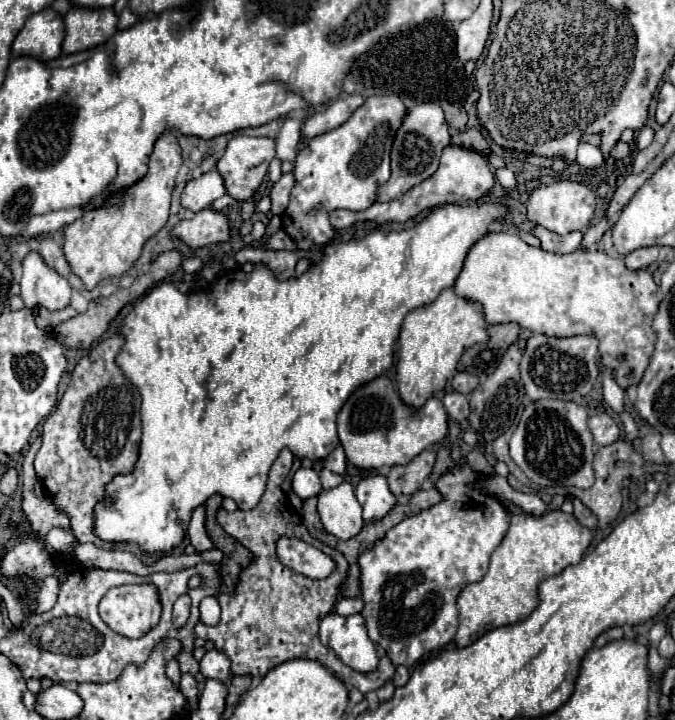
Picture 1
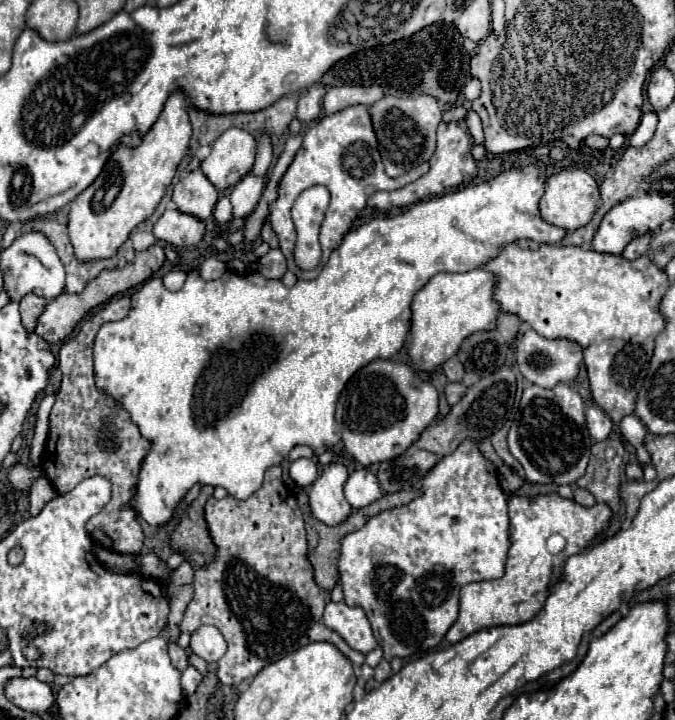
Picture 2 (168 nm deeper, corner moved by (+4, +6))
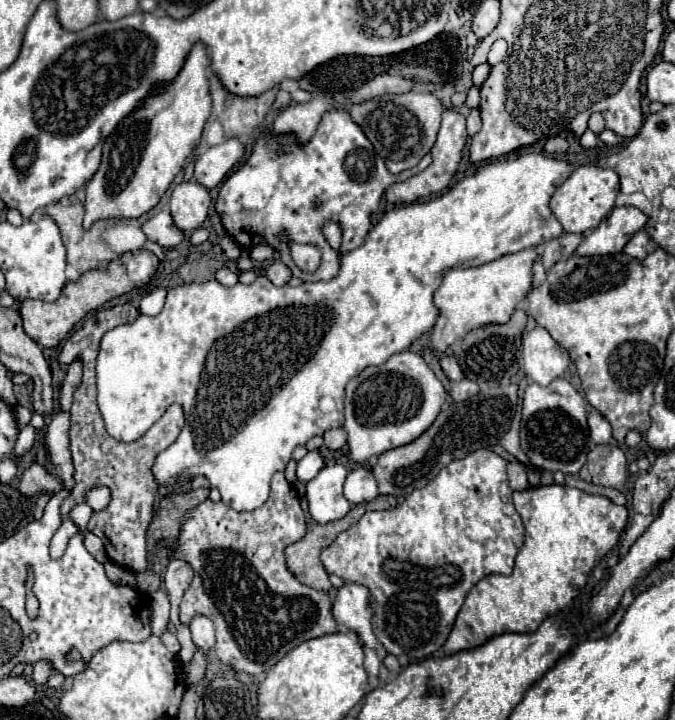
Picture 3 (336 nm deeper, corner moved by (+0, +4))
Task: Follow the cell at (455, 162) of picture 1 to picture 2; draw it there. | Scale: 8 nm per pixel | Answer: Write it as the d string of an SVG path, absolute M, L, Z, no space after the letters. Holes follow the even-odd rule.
M441 123L439 129L437 129L437 151L433 153L433 157L429 161L429 171L423 177L419 177L415 183L409 183L399 191L393 191L393 193L379 191L379 193L371 195L367 205L371 209L379 209L379 211L387 211L391 207L409 207L409 205L419 203L427 197L441 195L441 185L445 189L461 187L461 185L471 183L475 175L477 175L477 163L471 155L471 137L469 137L469 133L463 127L459 127L459 123Z

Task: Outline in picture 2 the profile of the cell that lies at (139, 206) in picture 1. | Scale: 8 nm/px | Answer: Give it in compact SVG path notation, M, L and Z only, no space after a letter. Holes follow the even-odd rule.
M175 91L167 99L159 119L145 133L141 145L133 149L119 145L93 185L71 203L67 229L79 263L113 257L119 245L129 239L129 233L153 215L165 195L165 189L175 177L189 139L191 125L187 117L187 97L181 91Z

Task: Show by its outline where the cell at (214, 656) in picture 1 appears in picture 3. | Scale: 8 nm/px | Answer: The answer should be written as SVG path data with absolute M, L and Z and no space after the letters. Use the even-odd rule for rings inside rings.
M195 615L193 621L189 623L189 629L191 629L191 639L197 647L211 649L215 645L215 627L209 617Z

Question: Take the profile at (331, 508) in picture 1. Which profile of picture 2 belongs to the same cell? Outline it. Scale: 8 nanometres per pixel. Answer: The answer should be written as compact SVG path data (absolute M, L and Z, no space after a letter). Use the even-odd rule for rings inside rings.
M331 463L321 473L321 477L315 481L315 485L311 485L307 489L311 513L329 527L343 523L353 511L353 507L349 505L349 501L343 495L347 477L349 477L349 473L343 465Z

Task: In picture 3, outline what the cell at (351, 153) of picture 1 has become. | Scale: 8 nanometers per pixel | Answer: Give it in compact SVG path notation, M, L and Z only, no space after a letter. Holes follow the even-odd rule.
M339 109L339 111L327 111L315 131L315 135L307 141L307 143L299 143L295 135L271 135L273 131L261 133L253 145L253 151L249 155L249 159L233 173L225 179L225 183L219 189L217 201L215 201L215 211L221 217L221 223L225 227L225 231L233 237L233 241L241 247L241 249L251 249L259 243L267 243L271 245L275 251L281 253L283 263L287 267L291 267L295 277L301 277L303 281L331 281L337 271L339 271L339 259L341 255L357 249L359 245L363 245L365 235L371 227L371 213L379 207L379 201L383 197L383 191L397 183L403 181L419 171L423 171L429 163L431 157L425 155L417 167L407 169L399 175L391 175L385 167L385 161L379 159L379 155L375 153L371 141L363 135L361 127L355 125L351 121L351 117L347 115L347 111ZM325 221L339 221L343 227L343 245L337 251L333 251L329 247L329 243L325 241L321 227ZM279 231L287 231L291 241L295 243L311 243L315 247L321 249L321 265L315 273L305 273L301 271L297 265L289 265L289 245L287 243L279 243L277 233Z

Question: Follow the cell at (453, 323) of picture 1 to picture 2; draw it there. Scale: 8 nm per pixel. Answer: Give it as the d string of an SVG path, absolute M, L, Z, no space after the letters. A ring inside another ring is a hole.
M473 269L465 273L439 273L415 293L411 303L411 343L407 355L417 371L431 373L447 359L455 357L463 339L477 331L495 329L499 305L493 301L495 277L489 271Z

